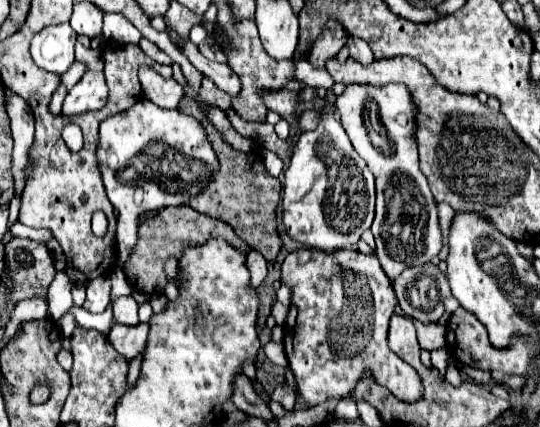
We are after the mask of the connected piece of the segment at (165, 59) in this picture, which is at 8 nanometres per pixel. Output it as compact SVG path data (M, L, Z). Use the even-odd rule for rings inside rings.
M141 39L141 41L139 41L139 45L141 45L141 49L143 49L143 51L153 59L153 61L163 63L163 65L173 65L171 57L169 57L167 53L163 53L157 45L153 45L149 39Z

